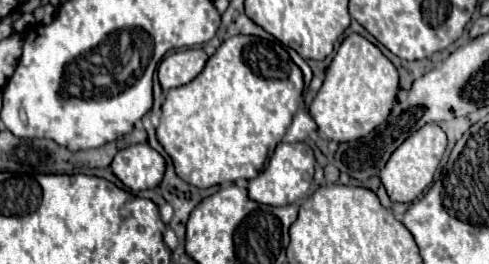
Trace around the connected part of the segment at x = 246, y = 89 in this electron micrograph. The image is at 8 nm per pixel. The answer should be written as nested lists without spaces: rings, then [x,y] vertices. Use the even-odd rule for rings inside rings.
[[[236,35],[226,39],[216,53],[208,57],[200,75],[196,75],[190,83],[168,91],[156,137],[170,155],[178,177],[194,187],[208,189],[220,185],[222,181],[254,179],[264,169],[268,151],[282,141],[286,129],[290,127],[302,91],[302,71],[278,41]]]

